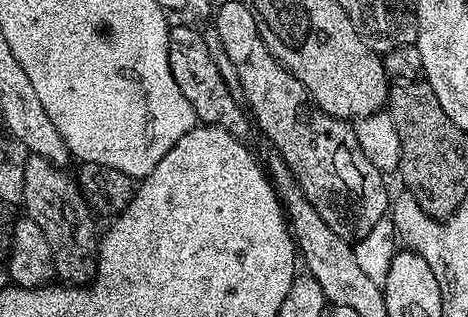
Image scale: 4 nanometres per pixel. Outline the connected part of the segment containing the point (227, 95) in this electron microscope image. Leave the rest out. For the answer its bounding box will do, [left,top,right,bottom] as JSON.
[169,25,251,140]

